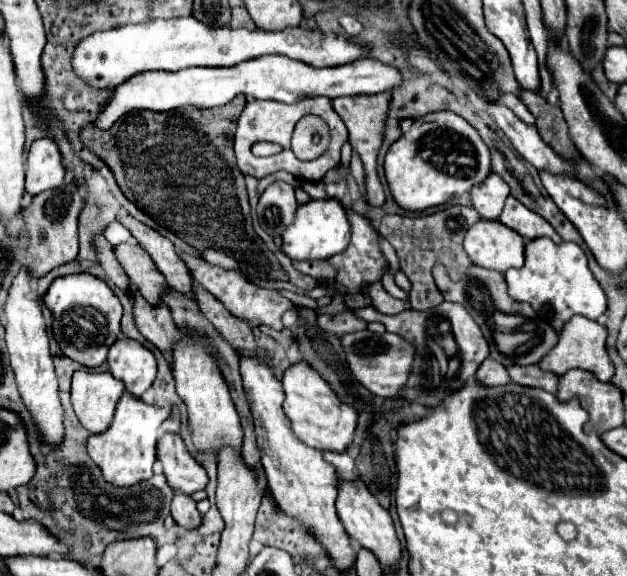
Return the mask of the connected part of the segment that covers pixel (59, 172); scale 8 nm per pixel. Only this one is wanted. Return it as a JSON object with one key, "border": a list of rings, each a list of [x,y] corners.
{"border":[[[51,137],[33,141],[25,165],[25,189],[31,195],[55,189],[65,181],[65,175],[67,169],[59,145]]]}

